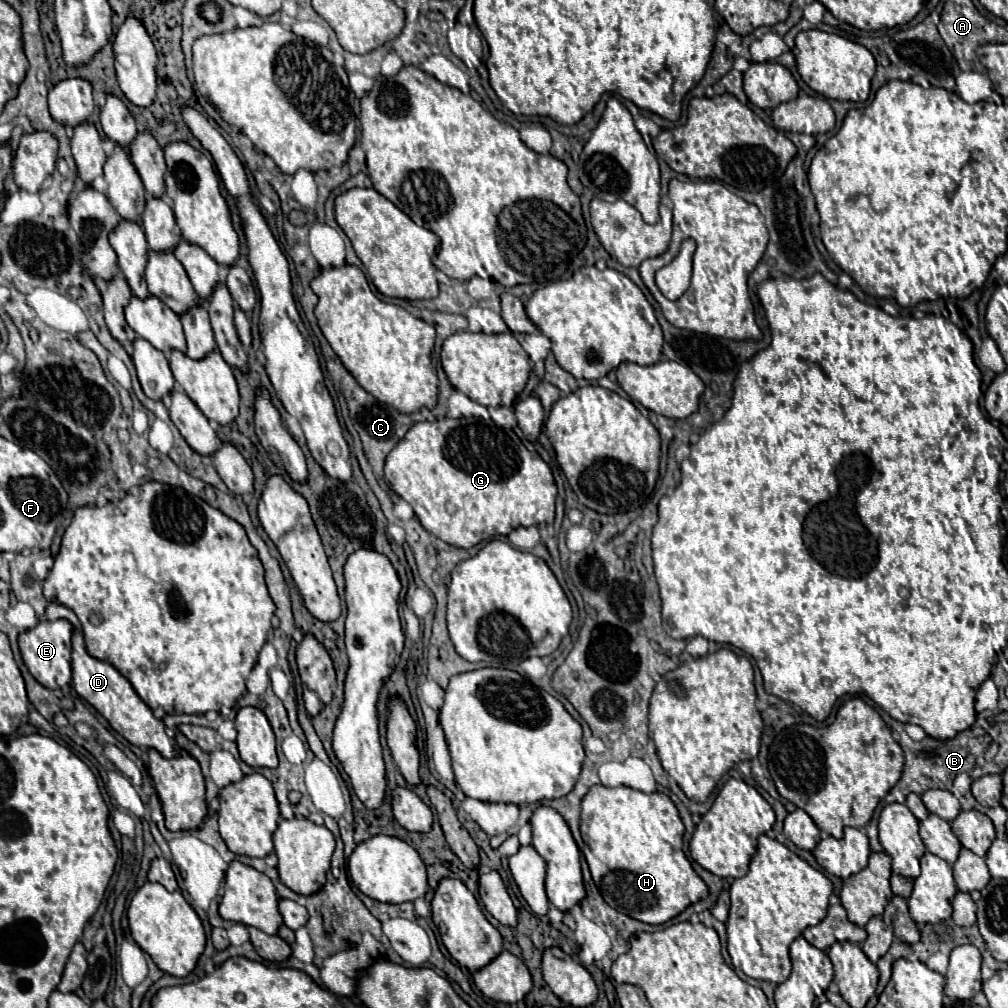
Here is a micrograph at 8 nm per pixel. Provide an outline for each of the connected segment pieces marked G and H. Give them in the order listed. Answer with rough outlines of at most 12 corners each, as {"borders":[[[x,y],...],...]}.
{"borders":[[[492,420],[414,424],[384,482],[472,548],[554,522],[548,464]],[[592,786],[582,852],[602,898],[664,924],[708,898],[662,792]]]}

